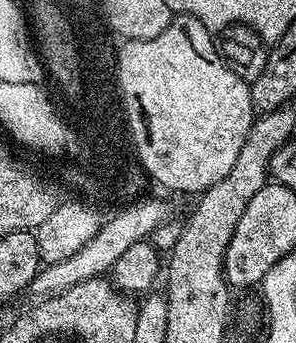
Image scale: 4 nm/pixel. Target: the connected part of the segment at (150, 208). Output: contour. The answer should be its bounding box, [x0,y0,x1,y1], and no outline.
[32,197,171,297]

